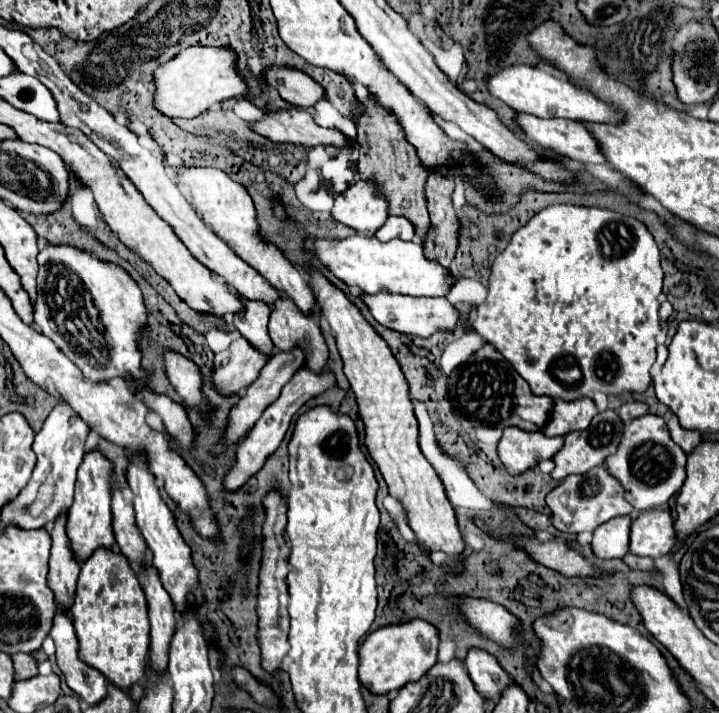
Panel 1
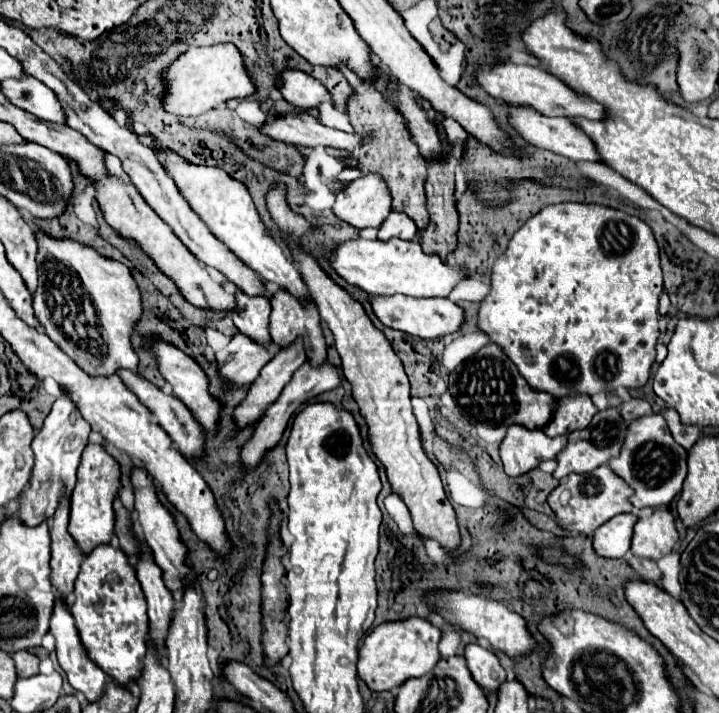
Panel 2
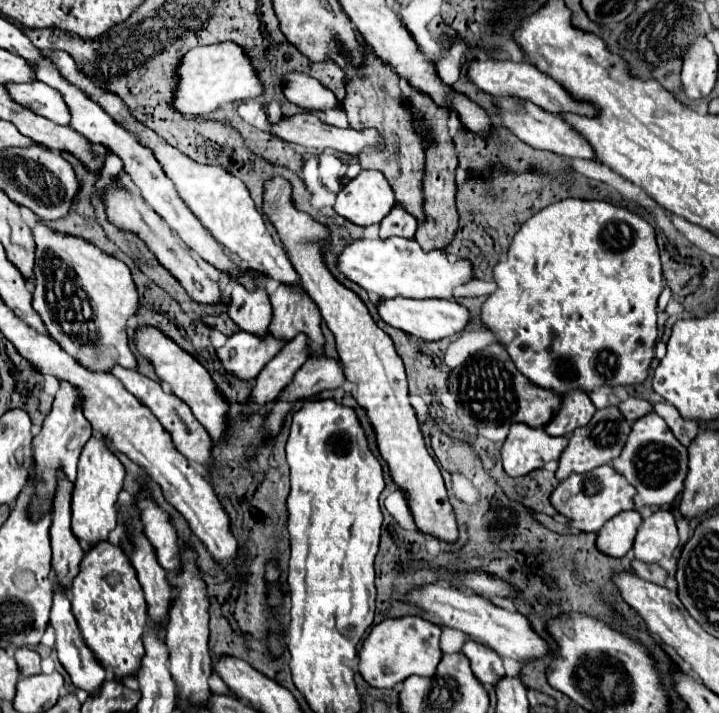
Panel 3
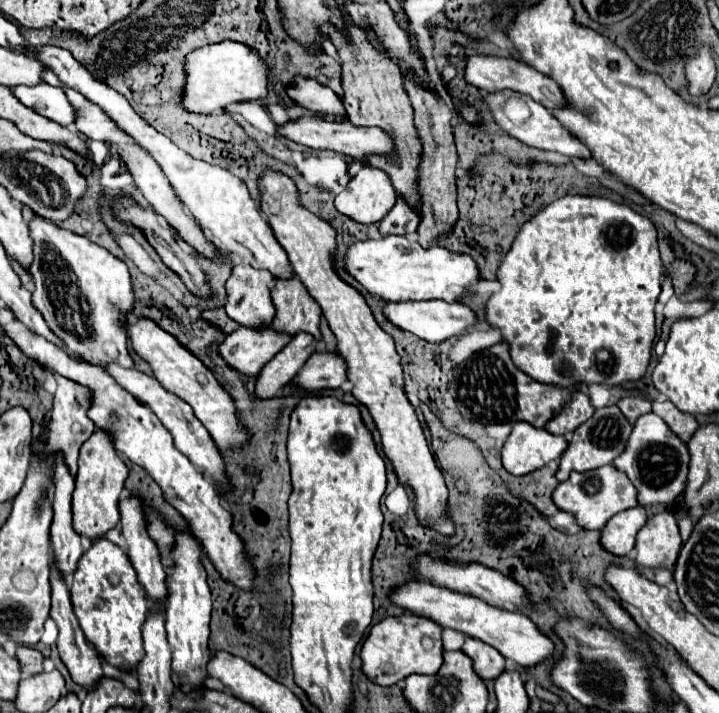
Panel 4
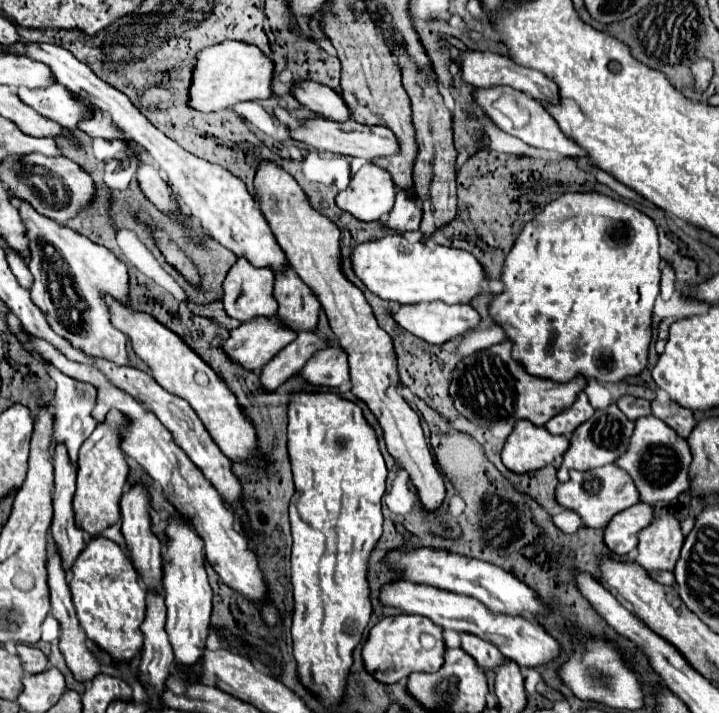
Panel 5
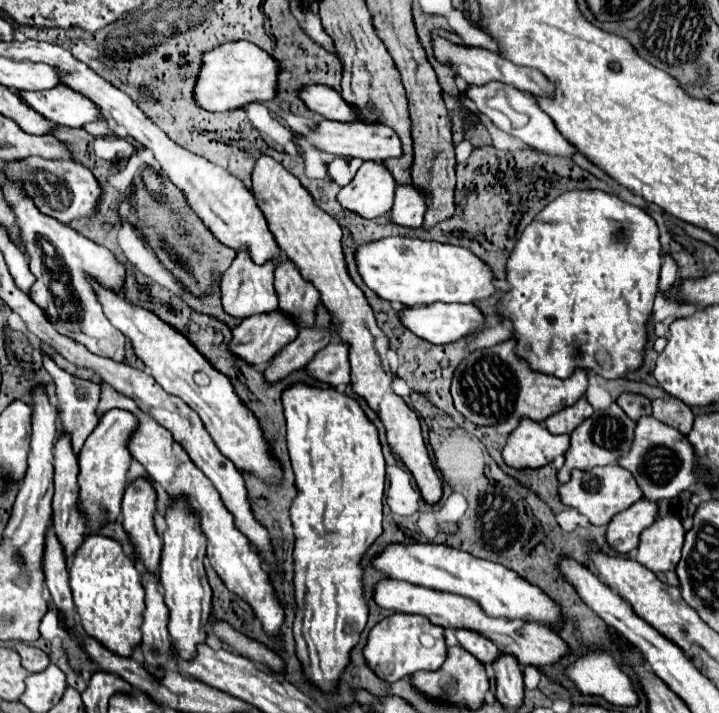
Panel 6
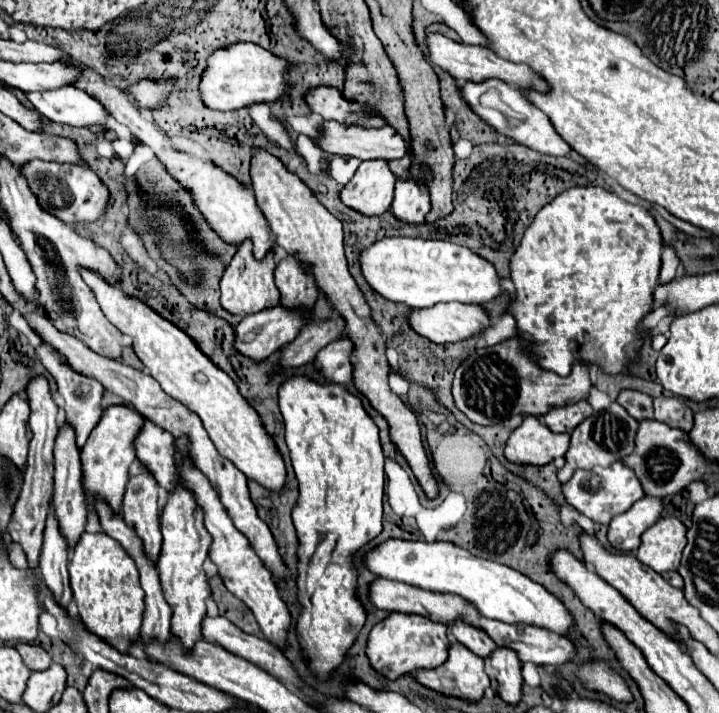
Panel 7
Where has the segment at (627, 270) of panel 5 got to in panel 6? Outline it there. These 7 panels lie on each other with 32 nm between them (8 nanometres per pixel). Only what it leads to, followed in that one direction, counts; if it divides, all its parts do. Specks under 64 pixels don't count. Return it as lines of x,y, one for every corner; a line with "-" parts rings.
570,190
570,192
564,192
562,196
558,196
556,200
552,200
542,212
538,212
534,222
528,224
524,228
524,232
520,234
520,238
506,262
506,282
510,284
510,290
504,292
500,302
496,304
496,314
500,318
512,322
512,338
516,340
516,356
524,358
528,362
528,366
534,368
534,372
566,380
578,368
582,368
586,372
598,374
600,378
616,380
628,372
638,370
644,364
644,348
648,342
646,324
652,314
654,298
658,294
660,264
662,264
662,256
660,256
660,242
658,242
658,226
642,208
632,206
602,190

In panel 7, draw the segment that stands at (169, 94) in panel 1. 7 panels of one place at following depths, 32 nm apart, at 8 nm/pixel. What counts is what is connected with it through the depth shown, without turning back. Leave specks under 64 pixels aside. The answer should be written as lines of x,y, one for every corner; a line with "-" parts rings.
236,42
208,56
200,78
200,100
206,108
212,110
238,110
258,102
274,102
288,88
284,84
286,72
288,64
272,52
266,52
262,46
252,42

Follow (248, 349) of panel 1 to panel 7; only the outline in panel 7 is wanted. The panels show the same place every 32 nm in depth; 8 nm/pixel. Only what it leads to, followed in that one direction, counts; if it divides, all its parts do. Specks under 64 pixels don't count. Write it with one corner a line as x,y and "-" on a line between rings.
274,306
274,308
268,308
268,310
262,310
258,314
250,314
250,316
244,316
242,322
234,328
236,332
236,350
242,354
242,356
250,356
250,360
256,360
256,362
264,362
270,354
278,352
280,348
284,348
286,344
290,344
300,328
306,324
306,318
300,310
288,310
284,306

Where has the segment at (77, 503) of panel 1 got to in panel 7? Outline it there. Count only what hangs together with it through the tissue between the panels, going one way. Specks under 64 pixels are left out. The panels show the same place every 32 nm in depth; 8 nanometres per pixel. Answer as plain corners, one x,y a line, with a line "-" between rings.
110,406
88,436
86,444
80,450
80,462
84,468
84,496
90,506
92,500
108,500
108,504
120,512
122,496
128,484
128,468
136,460
132,452
134,438
138,436
142,422
144,420
136,410
130,410
126,406

